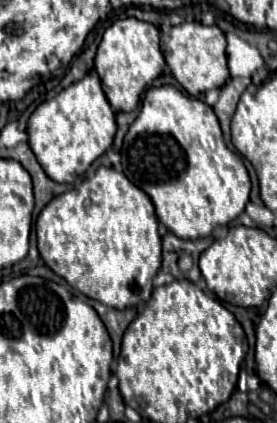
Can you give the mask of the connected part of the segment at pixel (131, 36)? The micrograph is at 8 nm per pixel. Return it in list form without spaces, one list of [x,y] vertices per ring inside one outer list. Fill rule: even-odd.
[[[126,17],[114,21],[106,31],[96,51],[96,73],[102,79],[102,89],[116,111],[134,111],[142,93],[164,71],[164,55],[160,51],[160,31],[156,25]]]

